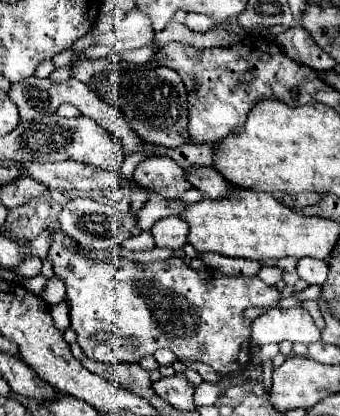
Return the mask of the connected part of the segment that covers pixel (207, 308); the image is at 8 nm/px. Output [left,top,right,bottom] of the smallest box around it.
[49,231,279,377]

